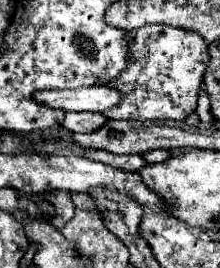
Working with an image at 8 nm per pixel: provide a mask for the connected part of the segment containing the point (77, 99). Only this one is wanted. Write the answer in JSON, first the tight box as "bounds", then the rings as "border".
{"bounds":[34,85,122,113],"border":[[[110,85],[82,87],[82,89],[54,89],[54,91],[36,91],[34,99],[46,103],[54,109],[64,111],[94,111],[102,113],[108,107],[120,103],[122,91],[114,91]]]}

